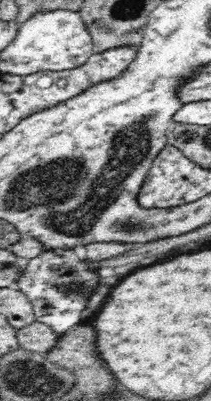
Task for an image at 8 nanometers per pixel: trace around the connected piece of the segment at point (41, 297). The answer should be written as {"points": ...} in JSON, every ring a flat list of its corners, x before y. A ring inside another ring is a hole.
{"points":[[55,247,40,252,29,263,16,280,19,291,27,295,33,305,36,320,51,327,60,337,71,328,83,324,85,308,89,294,99,284,99,274,91,267,89,260,80,260,74,249],[73,284,80,284,80,289,69,289]]}

